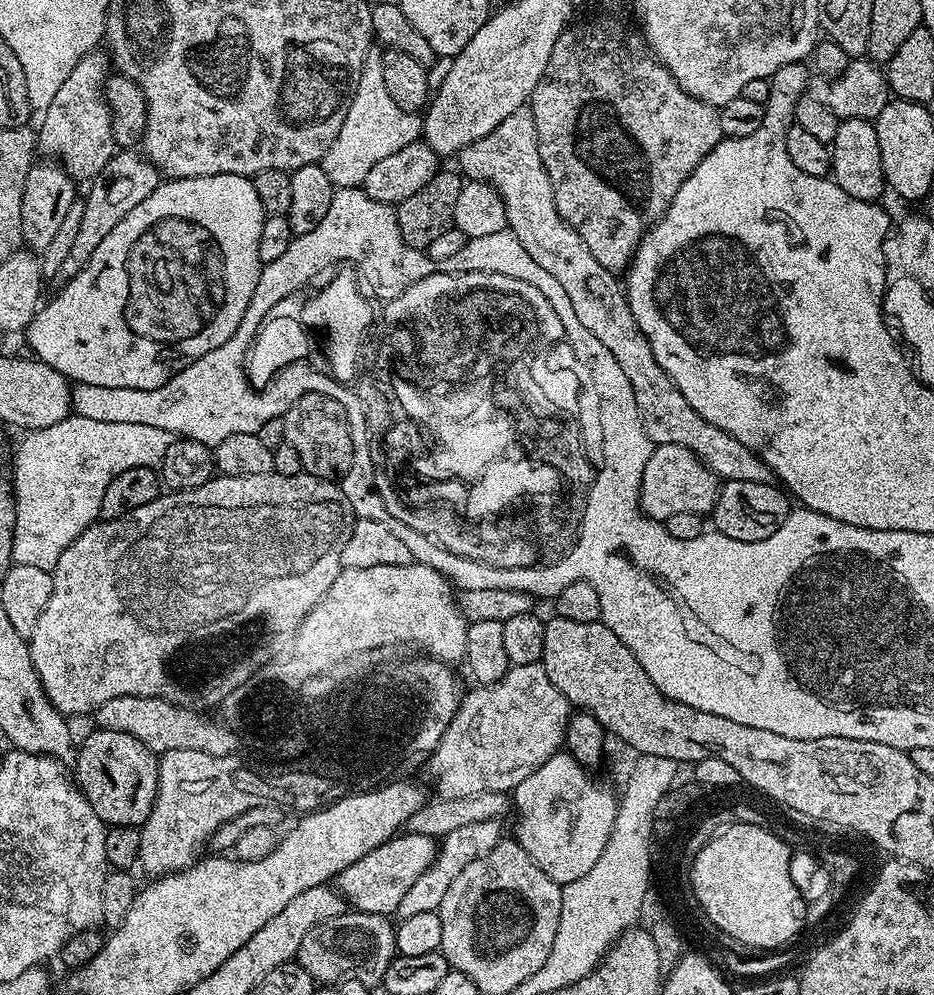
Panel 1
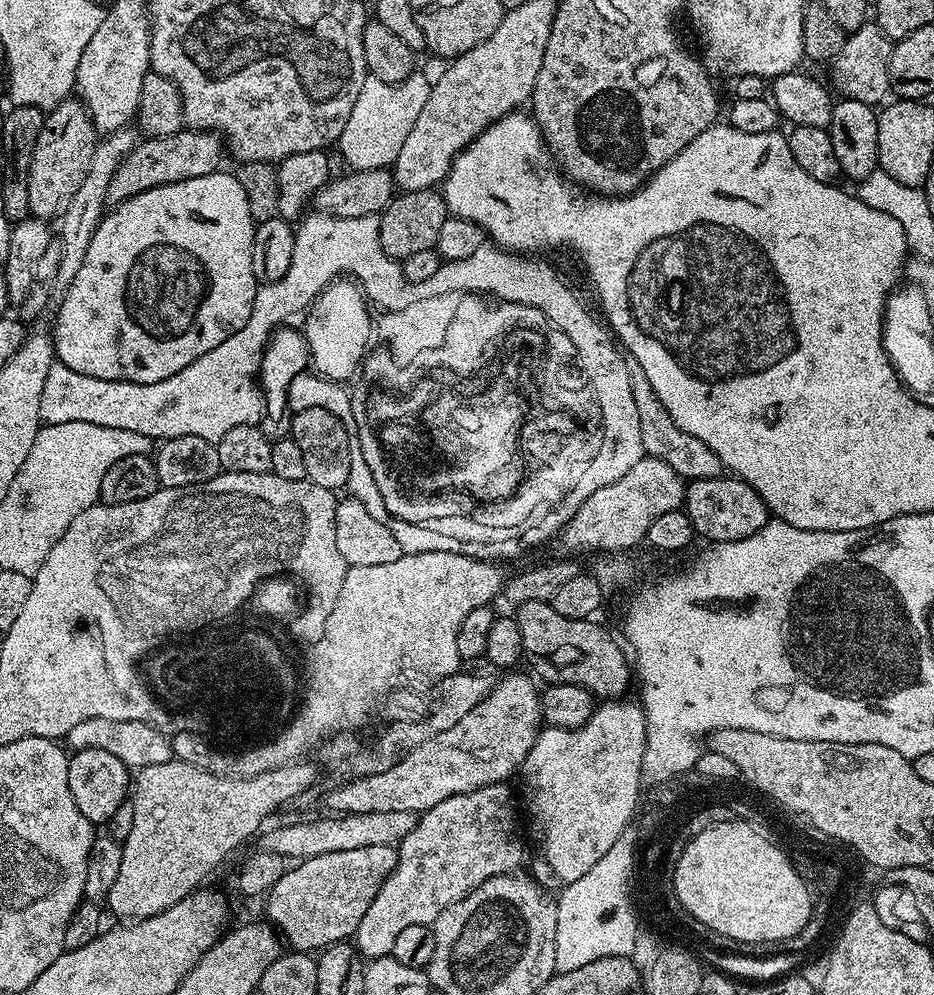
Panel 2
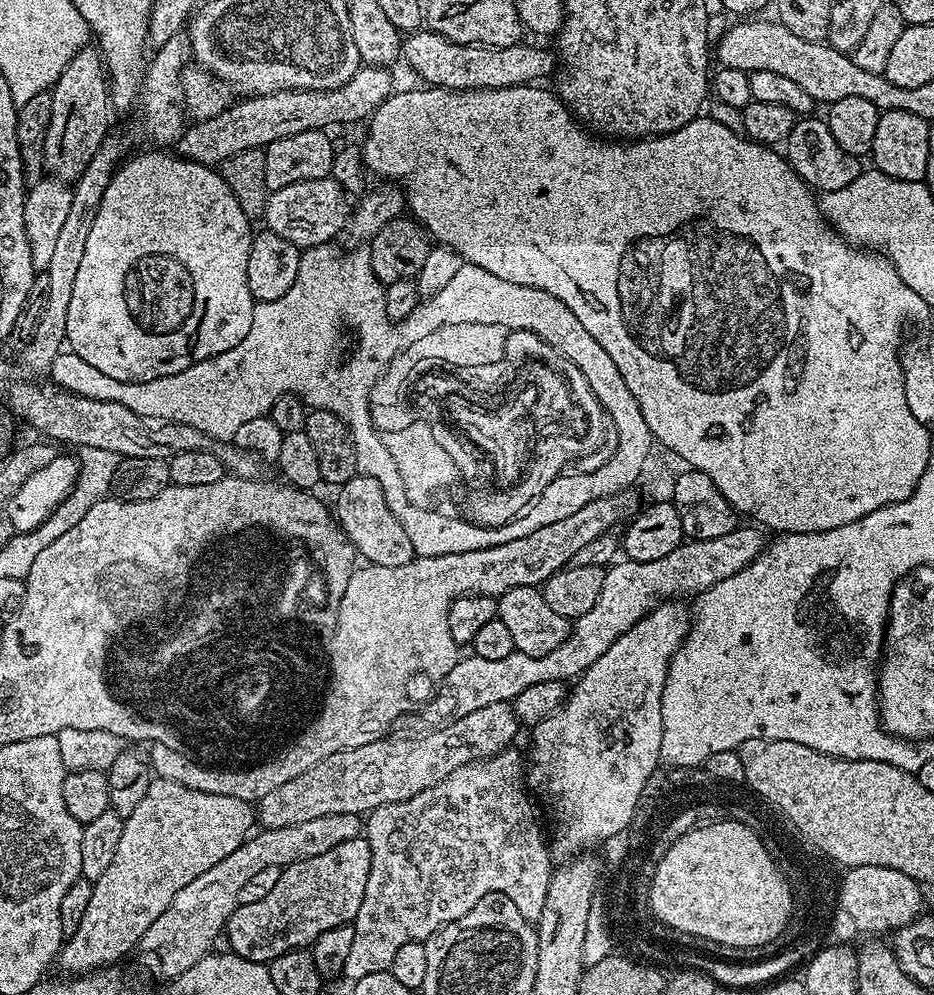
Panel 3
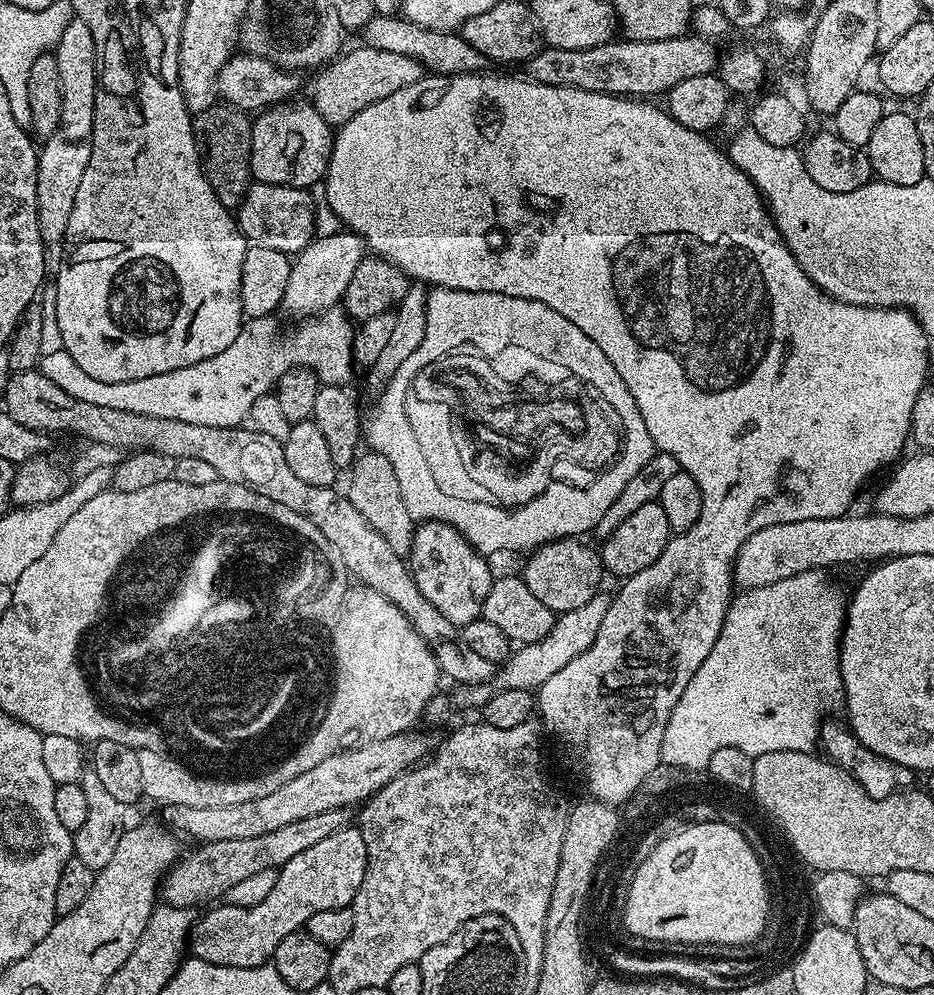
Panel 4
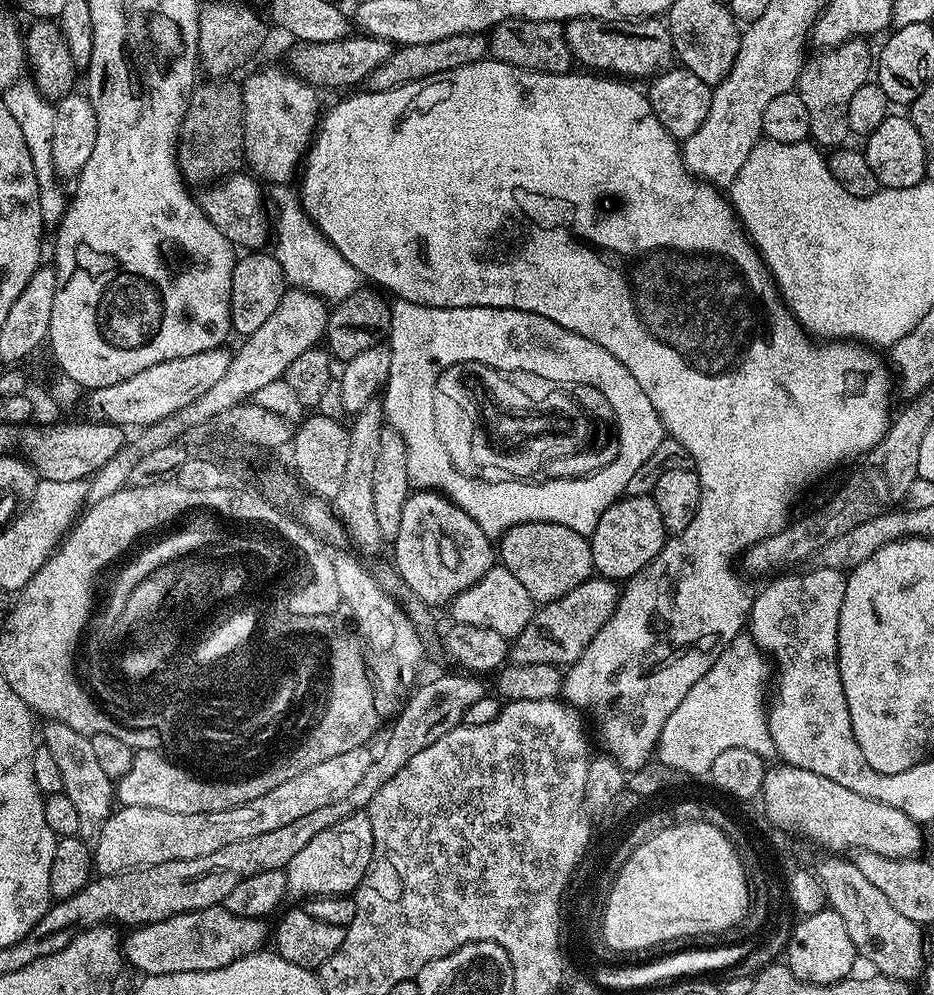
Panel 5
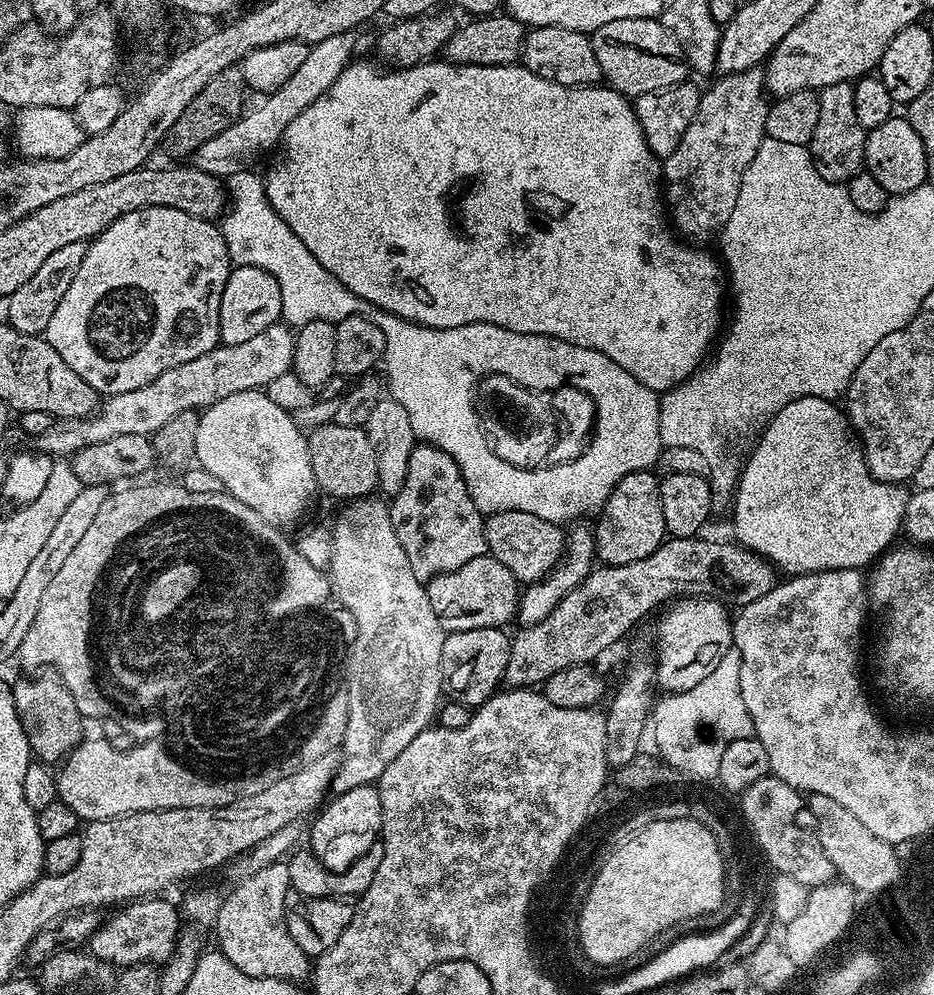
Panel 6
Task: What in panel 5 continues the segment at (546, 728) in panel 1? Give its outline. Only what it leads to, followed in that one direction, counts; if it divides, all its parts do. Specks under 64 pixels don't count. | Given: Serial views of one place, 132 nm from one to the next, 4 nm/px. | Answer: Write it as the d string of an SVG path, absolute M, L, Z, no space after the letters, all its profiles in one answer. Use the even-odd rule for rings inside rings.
M368 746L355 748L346 750L346 754L338 754L338 758L326 758L326 762L318 762L318 766L294 774L294 778L286 778L282 786L274 786L270 794L262 794L262 798L254 798L254 802L246 802L240 808L218 810L214 814L178 813L154 810L150 806L117 807L106 826L102 826L100 835L95 837L92 848L95 871L101 876L118 875L174 859L199 858L232 842L289 825L313 810L330 806L330 802L338 802L338 798L346 798L346 794L362 782L366 770L370 770L370 762L374 759L370 749Z

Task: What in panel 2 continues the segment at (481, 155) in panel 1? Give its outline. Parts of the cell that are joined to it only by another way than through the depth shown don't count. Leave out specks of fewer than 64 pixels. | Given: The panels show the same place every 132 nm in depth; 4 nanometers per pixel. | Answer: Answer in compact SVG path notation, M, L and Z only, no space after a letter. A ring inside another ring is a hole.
M633 359L628 360L628 369L630 370L630 386L634 394L634 402L638 409L638 423L642 430L642 446L645 453L670 466L679 476L684 477L685 481L705 480L721 475L722 465L718 457L704 442L698 442L694 434L682 430L670 414L666 414L666 406L658 402L658 394L650 386L646 374L642 374L642 366Z

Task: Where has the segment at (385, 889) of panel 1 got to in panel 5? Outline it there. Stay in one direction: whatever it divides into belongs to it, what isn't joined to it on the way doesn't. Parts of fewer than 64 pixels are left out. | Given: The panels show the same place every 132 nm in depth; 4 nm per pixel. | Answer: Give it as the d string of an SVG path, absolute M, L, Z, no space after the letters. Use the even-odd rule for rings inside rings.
M367 811L334 822L334 826L322 830L310 839L301 851L290 859L286 871L288 891L294 897L347 896L355 893L364 883L368 868L372 865L372 831ZM217 906L194 910L166 918L153 924L133 927L122 940L122 956L144 976L158 974L182 974L183 972L209 972L238 958L249 956L265 947L264 939L269 939L270 928L263 919L255 920L234 914L230 909Z

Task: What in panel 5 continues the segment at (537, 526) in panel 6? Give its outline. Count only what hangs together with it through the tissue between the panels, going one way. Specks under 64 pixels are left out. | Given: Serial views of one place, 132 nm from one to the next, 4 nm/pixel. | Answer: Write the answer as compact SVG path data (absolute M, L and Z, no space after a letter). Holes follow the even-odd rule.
M526 522L506 530L498 540L498 560L526 586L526 594L530 594L537 605L549 604L551 600L562 598L562 594L570 594L574 586L594 576L589 537L554 522Z

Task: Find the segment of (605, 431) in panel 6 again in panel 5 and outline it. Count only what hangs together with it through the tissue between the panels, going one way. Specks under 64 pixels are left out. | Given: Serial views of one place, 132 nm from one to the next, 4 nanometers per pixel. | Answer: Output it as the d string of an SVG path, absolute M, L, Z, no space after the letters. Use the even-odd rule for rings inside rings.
M278 184L271 189L270 204L274 209L274 255L282 266L285 281L291 287L315 294L325 302L339 302L350 294L361 291L362 277L359 270L350 266L342 254L318 230L316 223L304 211L297 193L288 184ZM405 301L402 307L404 307L404 318L406 320L406 324L404 323L404 341L401 343L401 351L404 353L404 359L401 361L400 368L395 372L394 390L389 391L388 408L384 411L384 418L387 427L395 430L404 443L404 465L408 471L409 481L411 481L417 489L435 490L444 493L449 500L452 500L454 503L464 508L466 514L470 514L470 518L474 518L474 522L478 522L482 534L486 534L490 538L499 538L504 535L506 530L510 530L514 526L525 524L526 522L554 522L558 526L570 526L570 530L574 530L578 534L591 538L594 534L594 526L598 526L598 518L602 518L602 514L606 509L627 493L630 478L634 478L634 473L638 470L638 466L642 466L642 462L646 462L646 458L650 458L650 454L654 454L654 450L658 450L658 446L666 439L664 424L658 418L654 406L650 406L650 398L646 398L646 393L642 390L642 386L638 386L638 381L634 379L634 374L630 374L630 370L626 370L626 366L622 366L622 362L618 362L618 358L614 358L614 354L610 354L610 350L606 350L606 346L598 346L598 342L590 342L590 338L582 338L582 334L574 334L574 330L566 330L566 326L558 326L558 322L550 322L550 318L542 318L542 314L530 314L526 310L514 310L513 308L487 308L486 306L454 306L453 308L443 308L442 306L426 306L418 302L408 301ZM462 359L474 359L474 361L482 362L483 364L487 361L492 361L492 364L498 364L503 368L531 369L541 373L543 377L551 381L582 382L586 386L594 386L598 390L602 390L602 395L611 401L611 407L615 409L617 430L620 435L619 454L612 458L608 466L601 468L597 472L593 472L587 479L579 478L569 480L567 478L562 478L561 481L545 482L542 486L537 487L527 487L524 484L513 484L508 481L505 483L491 483L490 486L486 486L485 488L476 487L473 491L463 489L463 481L456 475L452 463L444 456L444 452L441 452L441 448L436 441L436 436L433 435L432 416L429 409L429 385L432 385L433 373L436 372L437 367L441 365L443 361Z

